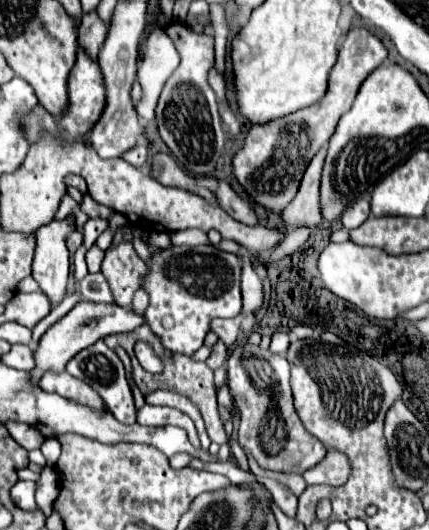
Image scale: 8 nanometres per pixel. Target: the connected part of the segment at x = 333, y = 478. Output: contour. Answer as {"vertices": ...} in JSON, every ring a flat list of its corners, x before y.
{"vertices":[[327,450,327,456,323,458,323,462,305,470,303,478,305,478,307,486,315,486,315,484,343,486,349,478,349,462,343,456,343,452]]}

